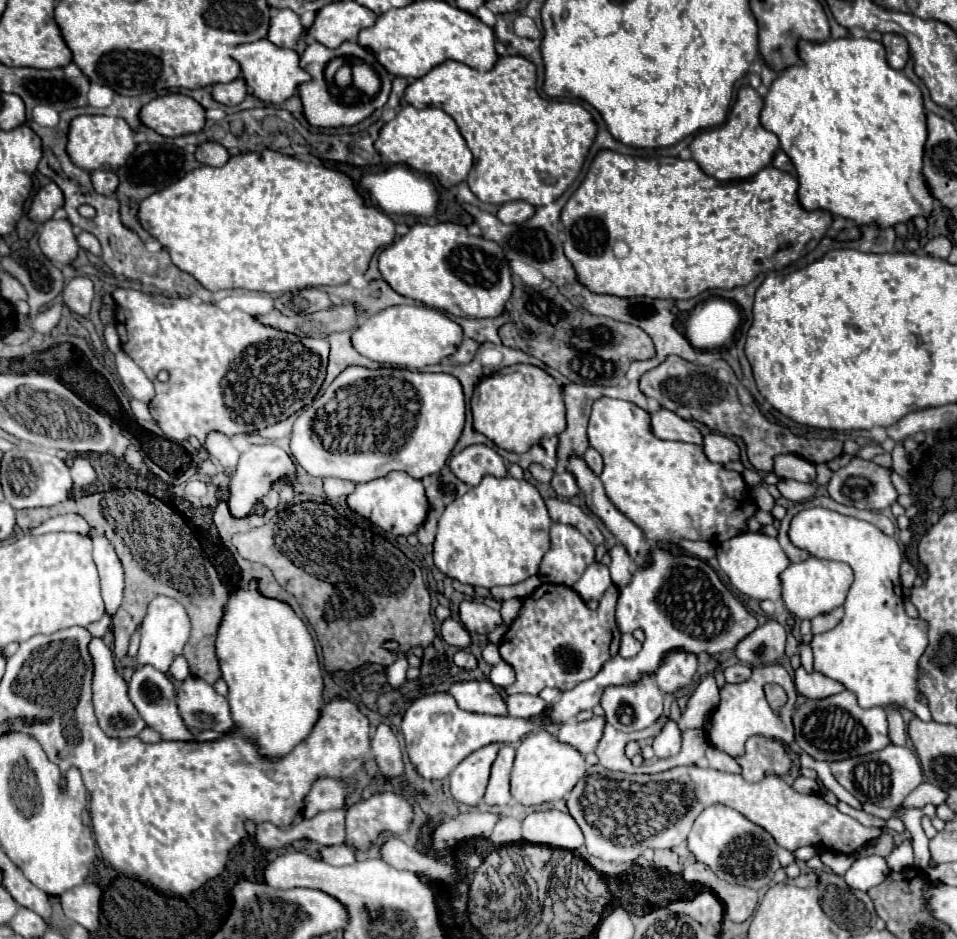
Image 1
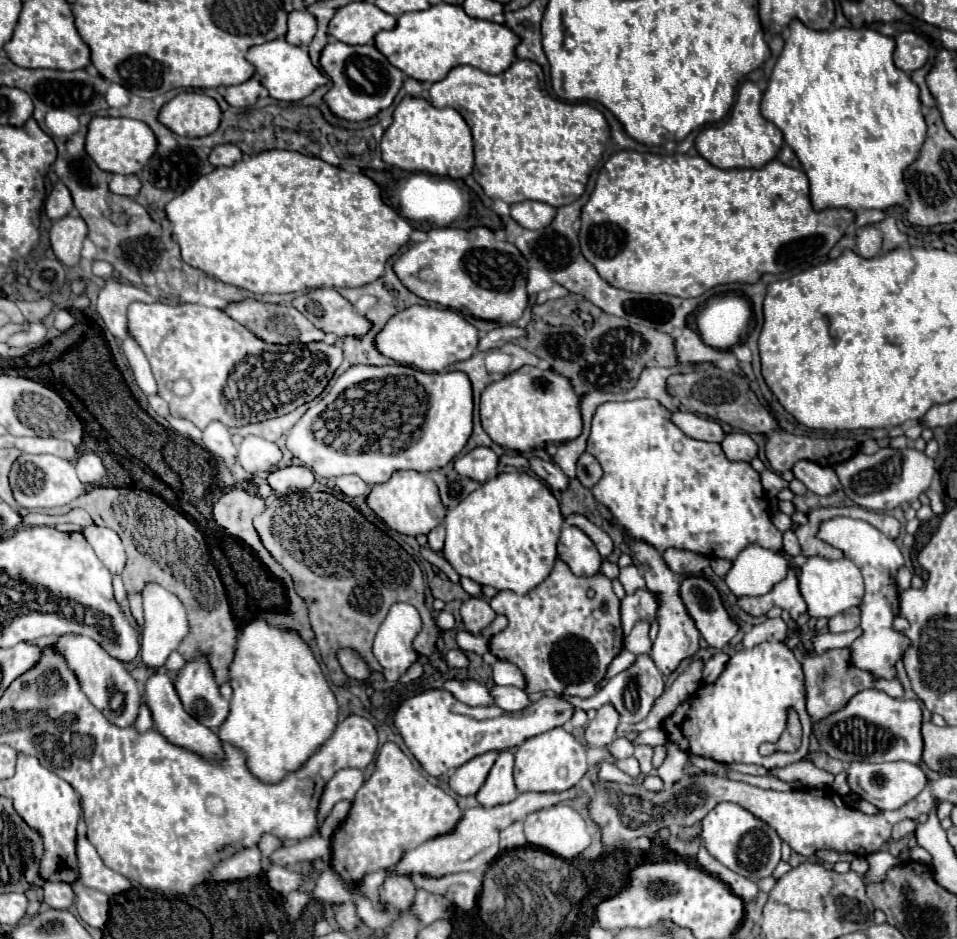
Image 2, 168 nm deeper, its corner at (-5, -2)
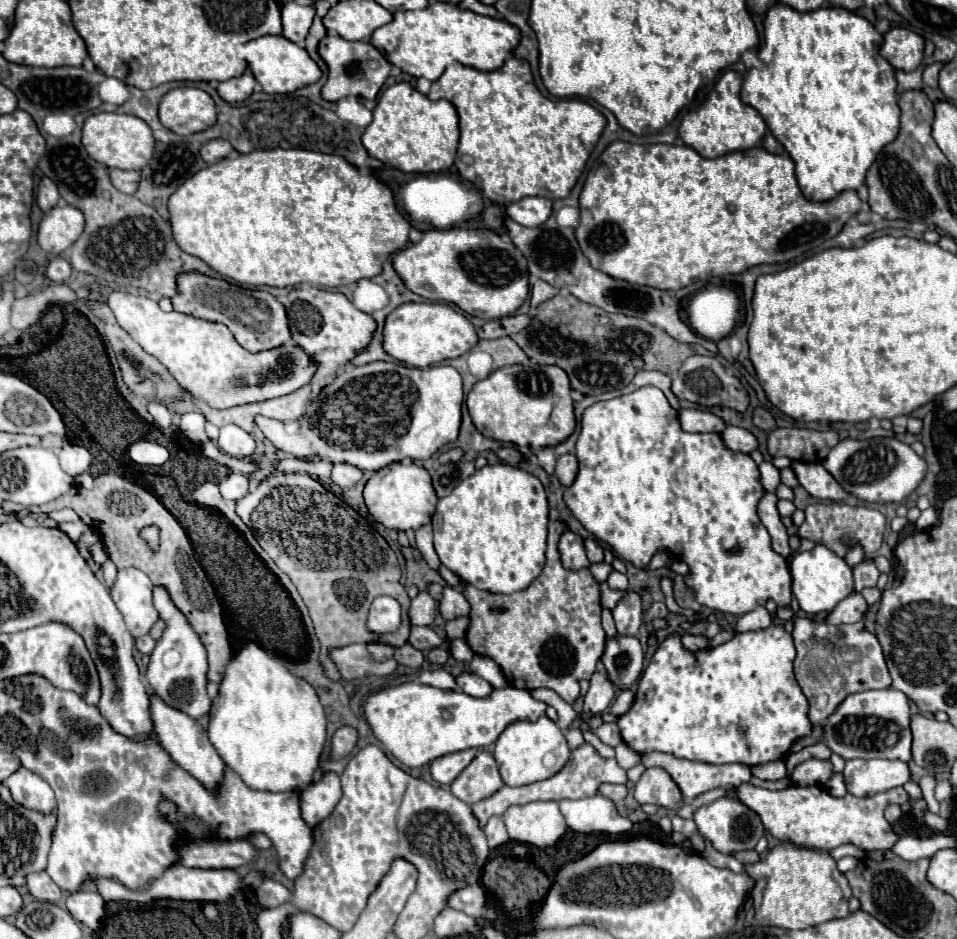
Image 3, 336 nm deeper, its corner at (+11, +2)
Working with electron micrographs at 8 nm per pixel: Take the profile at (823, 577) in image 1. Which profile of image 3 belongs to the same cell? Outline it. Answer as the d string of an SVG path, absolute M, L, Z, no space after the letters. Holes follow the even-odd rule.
M816 546L808 552L796 552L792 560L792 594L798 598L800 608L808 614L818 614L832 610L840 600L844 600L854 590L852 568L844 558L836 556L826 546Z

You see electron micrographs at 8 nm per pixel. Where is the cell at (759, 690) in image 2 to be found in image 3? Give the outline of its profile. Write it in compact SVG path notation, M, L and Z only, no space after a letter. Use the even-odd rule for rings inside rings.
M772 624L768 630L736 634L730 642L694 652L682 646L680 634L670 634L658 644L650 664L642 672L632 708L616 722L622 740L638 754L664 752L676 758L708 764L738 762L758 766L782 760L798 738L812 732L812 724L808 720L808 700L792 672L794 658L796 648L792 634L780 624Z

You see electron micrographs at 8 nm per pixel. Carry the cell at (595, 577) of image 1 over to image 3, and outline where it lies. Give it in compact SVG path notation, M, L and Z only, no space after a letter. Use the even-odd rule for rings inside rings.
M600 562L600 564L590 564L590 570L592 570L592 576L594 576L598 582L604 582L614 568L612 568L612 564Z

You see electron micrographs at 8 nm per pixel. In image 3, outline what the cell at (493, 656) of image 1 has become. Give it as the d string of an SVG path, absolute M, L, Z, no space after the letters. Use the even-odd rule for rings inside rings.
M458 638L458 640L452 640L452 642L450 642L450 656L452 656L454 660L458 660L458 662L470 662L472 656L474 656L474 652L472 652L470 646L466 644L466 640Z

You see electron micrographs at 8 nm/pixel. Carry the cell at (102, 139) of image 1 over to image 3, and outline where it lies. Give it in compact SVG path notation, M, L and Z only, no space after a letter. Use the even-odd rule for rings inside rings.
M98 112L92 114L82 128L82 144L86 148L86 152L90 154L90 158L94 158L96 162L108 166L108 168L120 168L120 170L142 170L150 158L152 158L152 150L154 150L154 136L150 126L130 114L116 114L116 112Z

